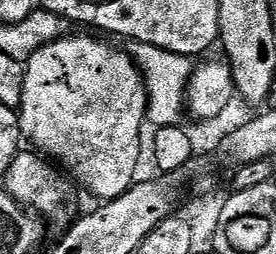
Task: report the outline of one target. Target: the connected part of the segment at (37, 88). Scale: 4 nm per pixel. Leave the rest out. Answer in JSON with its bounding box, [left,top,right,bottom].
[18,36,147,200]

